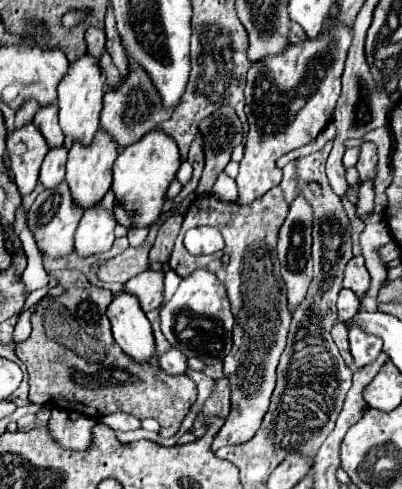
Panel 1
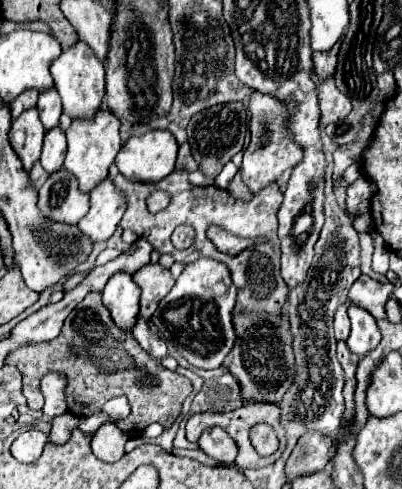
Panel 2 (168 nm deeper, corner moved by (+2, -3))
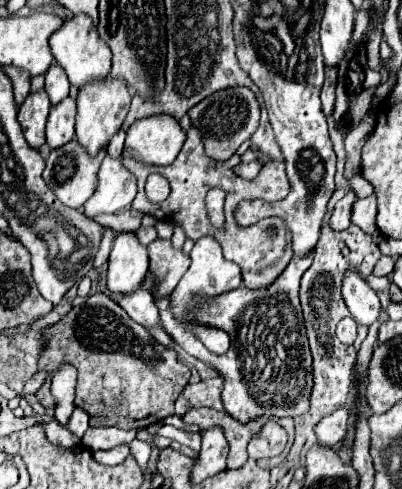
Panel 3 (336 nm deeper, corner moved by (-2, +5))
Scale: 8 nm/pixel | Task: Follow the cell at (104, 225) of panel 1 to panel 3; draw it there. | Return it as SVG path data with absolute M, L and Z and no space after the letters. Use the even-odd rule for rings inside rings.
M106 156L100 164L100 170L98 170L98 184L96 184L96 190L94 194L86 200L84 204L84 214L86 216L96 216L96 214L116 214L118 210L122 210L124 206L130 206L132 200L136 196L136 176L130 174L122 160L120 158L110 158Z

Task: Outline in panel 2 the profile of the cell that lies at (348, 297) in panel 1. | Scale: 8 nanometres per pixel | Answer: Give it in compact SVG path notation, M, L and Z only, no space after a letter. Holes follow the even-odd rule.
M348 302L340 304L340 308L334 314L334 336L336 340L346 340L350 332L350 320L348 320Z

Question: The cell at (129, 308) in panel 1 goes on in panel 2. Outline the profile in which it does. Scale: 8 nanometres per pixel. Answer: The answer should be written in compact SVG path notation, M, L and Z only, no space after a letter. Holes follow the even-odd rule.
M118 272L108 280L106 288L102 290L104 306L110 310L110 316L118 330L128 332L134 328L138 318L138 300L140 288L132 282L130 274Z

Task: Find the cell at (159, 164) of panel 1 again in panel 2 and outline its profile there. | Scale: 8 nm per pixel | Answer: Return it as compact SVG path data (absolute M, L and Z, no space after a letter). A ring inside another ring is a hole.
M150 130L150 134L136 134L126 140L126 144L120 148L116 156L116 166L120 174L128 180L156 184L174 170L176 152L178 152L176 138L168 130Z

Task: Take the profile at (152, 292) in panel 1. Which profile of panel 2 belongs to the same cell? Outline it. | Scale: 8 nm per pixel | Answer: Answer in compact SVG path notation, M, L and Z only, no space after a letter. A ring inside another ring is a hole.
M146 264L134 274L134 282L142 290L140 298L140 316L142 318L152 318L154 310L158 308L158 302L170 292L174 286L174 278L166 268L160 264Z

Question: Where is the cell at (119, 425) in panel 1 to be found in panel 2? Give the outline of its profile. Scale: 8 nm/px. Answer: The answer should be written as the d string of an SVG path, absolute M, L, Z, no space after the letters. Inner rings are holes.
M106 422L102 424L102 428L96 430L96 436L92 440L92 450L100 460L116 462L124 456L126 440L130 440L130 432L124 432L116 424Z

